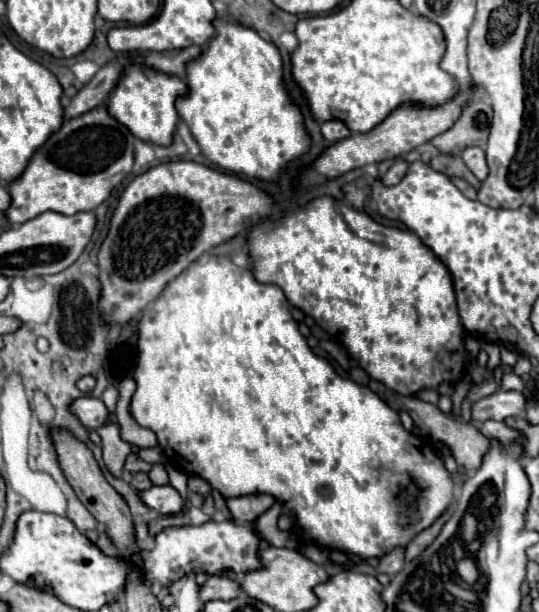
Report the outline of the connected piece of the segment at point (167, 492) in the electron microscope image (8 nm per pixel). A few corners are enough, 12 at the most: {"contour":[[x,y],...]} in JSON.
{"contour":[[173,486],[137,492],[141,502],[163,516],[177,514],[183,500]]}

